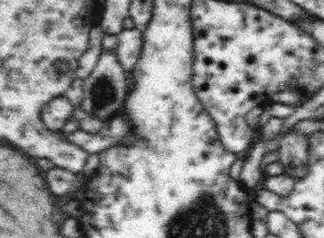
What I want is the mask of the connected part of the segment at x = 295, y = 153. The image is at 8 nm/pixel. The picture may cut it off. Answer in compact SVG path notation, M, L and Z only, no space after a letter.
M288 131L281 138L279 146L279 162L283 164L285 173L292 178L304 178L306 176L306 164L308 164L308 136L297 134L296 131Z

